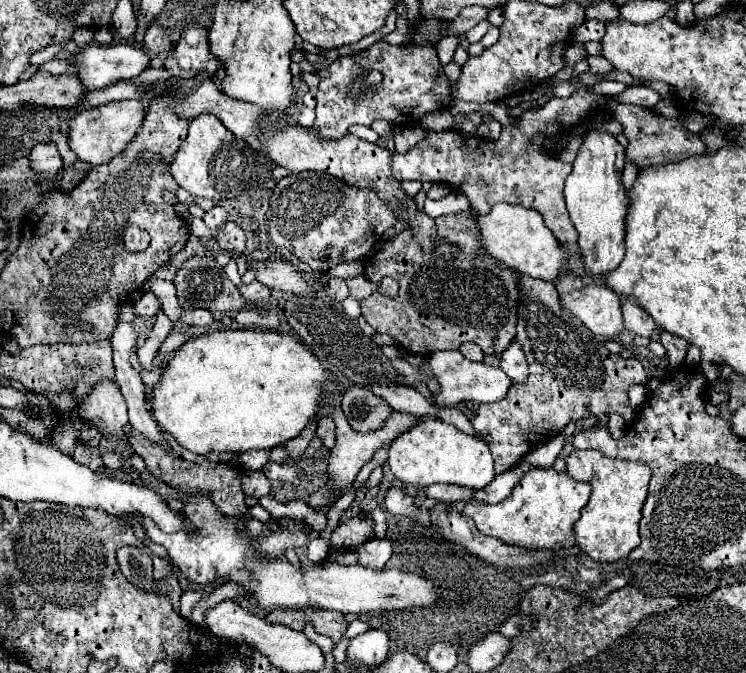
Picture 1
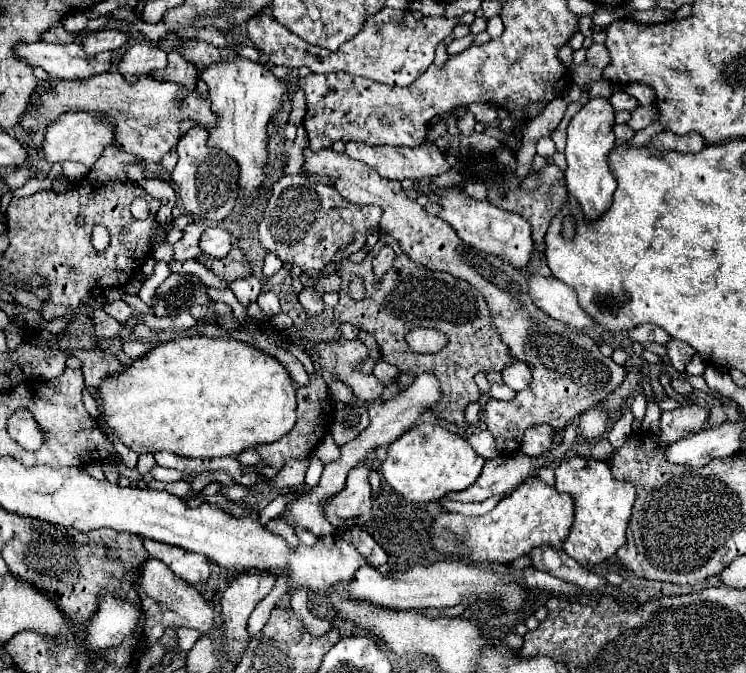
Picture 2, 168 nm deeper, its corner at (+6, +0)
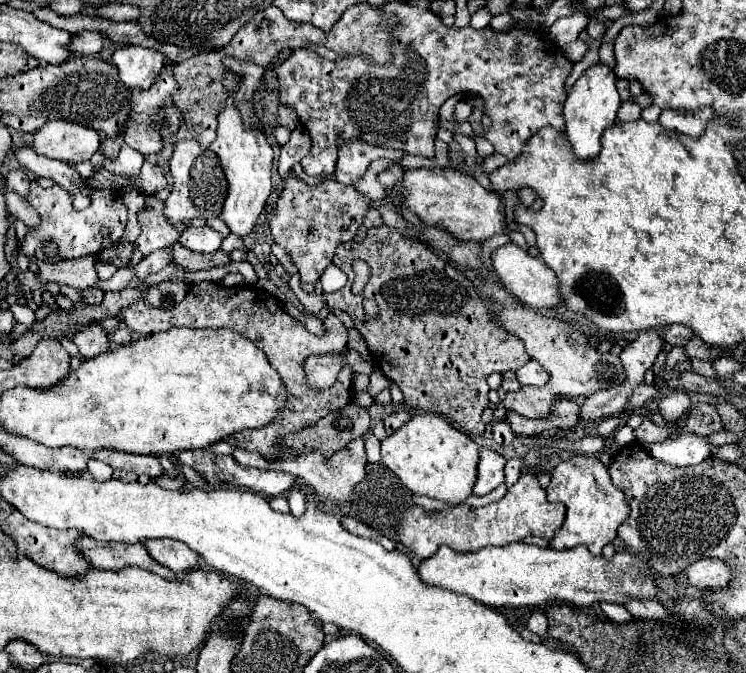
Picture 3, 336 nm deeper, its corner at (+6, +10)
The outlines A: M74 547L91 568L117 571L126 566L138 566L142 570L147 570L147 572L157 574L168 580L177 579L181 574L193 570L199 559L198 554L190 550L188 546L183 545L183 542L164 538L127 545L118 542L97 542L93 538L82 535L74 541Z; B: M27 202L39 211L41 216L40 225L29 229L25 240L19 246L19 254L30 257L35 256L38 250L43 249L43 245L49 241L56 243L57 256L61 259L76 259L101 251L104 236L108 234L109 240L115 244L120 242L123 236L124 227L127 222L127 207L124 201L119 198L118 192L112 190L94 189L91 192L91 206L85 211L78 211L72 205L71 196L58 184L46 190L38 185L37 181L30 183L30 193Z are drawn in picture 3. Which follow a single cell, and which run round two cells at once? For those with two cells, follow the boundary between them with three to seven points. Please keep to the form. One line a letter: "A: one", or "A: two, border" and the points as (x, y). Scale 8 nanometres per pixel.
A: two, border (143, 543), (142, 545), (146, 551), (156, 561), (177, 576)
B: one

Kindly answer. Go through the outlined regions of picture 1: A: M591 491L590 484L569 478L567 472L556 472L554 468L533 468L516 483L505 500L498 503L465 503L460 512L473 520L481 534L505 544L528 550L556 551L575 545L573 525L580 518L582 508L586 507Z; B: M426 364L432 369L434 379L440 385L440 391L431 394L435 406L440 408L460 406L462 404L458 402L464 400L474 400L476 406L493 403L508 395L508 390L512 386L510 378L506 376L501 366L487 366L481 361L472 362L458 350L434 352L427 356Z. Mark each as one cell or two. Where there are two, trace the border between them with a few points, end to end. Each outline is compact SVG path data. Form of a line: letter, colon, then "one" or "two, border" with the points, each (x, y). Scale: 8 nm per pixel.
A: one
B: one

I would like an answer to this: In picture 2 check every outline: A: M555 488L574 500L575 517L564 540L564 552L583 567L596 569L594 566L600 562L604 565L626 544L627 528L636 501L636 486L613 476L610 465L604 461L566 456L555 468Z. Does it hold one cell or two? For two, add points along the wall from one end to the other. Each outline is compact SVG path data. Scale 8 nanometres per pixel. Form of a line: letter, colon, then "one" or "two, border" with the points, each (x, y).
A: one

